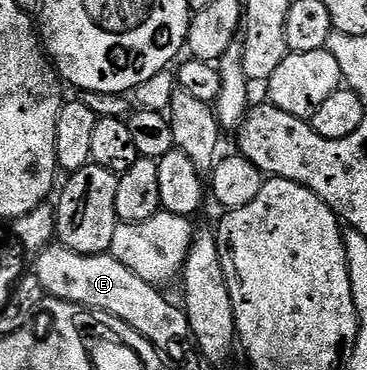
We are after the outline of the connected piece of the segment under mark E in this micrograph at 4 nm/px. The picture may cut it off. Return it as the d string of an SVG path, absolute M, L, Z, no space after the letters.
M52 243L34 261L33 271L48 298L84 309L100 309L102 313L121 319L121 323L133 327L137 335L152 343L192 340L186 312L176 302L175 306L173 302L166 301L156 286L133 275L133 271L115 257L106 253L81 255L69 251L64 245Z

